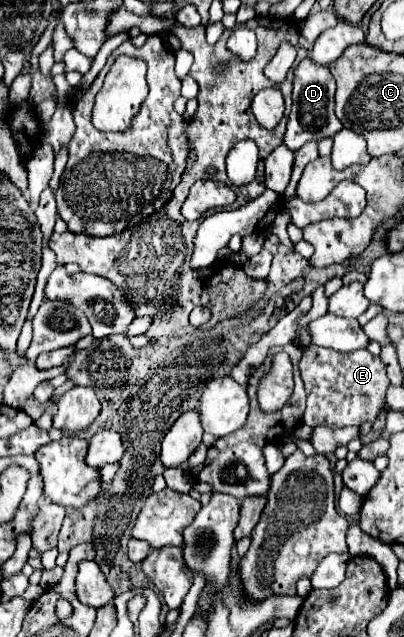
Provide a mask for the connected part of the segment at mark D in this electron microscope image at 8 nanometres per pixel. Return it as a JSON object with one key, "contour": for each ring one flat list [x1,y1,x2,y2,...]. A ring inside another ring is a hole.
{"contour":[[305,57,295,67,295,79,293,79,293,109,289,115,287,131,285,131,285,147,291,151,297,151,307,141,315,139,321,141,325,137,333,137,343,125,335,115,335,81,329,73,329,67,313,63,309,57]]}

